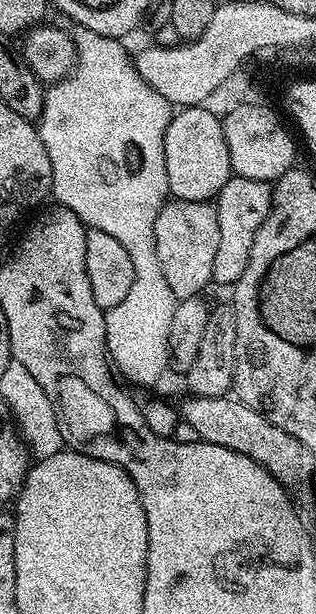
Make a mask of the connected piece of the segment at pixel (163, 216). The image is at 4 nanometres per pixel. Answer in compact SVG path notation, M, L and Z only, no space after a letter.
M166 201L155 220L155 252L159 252L159 264L163 268L163 276L167 276L167 284L171 284L171 292L180 300L195 298L202 293L205 285L213 282L211 267L215 265L215 251L219 249L219 220L217 207L209 202Z

